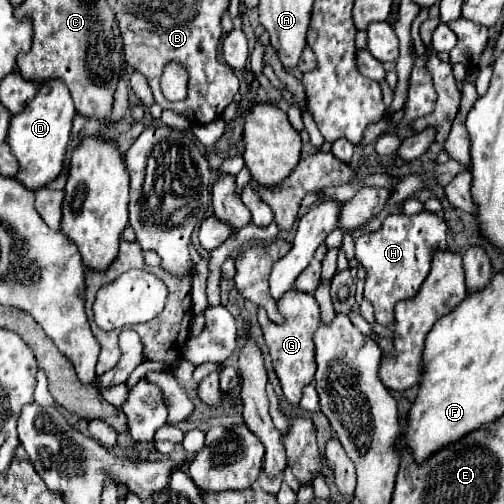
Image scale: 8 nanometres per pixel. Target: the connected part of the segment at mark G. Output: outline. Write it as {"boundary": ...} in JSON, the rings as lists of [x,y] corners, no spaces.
{"boundary":[[[290,289],[282,295],[282,299],[278,301],[278,309],[284,315],[284,323],[282,325],[274,325],[268,317],[264,309],[258,309],[258,323],[262,327],[266,345],[270,349],[270,357],[272,357],[272,365],[274,371],[280,379],[284,397],[296,405],[302,397],[302,387],[312,383],[314,373],[316,373],[316,361],[314,361],[314,341],[312,335],[320,323],[320,307],[316,303],[316,299],[308,293],[302,293],[298,289]]]}

